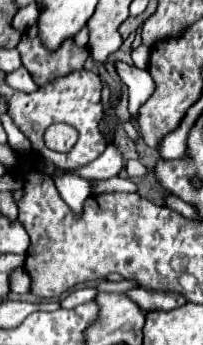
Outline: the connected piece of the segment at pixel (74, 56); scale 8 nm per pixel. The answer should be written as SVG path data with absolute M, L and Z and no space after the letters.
M35 25L25 29L17 49L21 53L23 65L29 69L37 85L45 85L57 77L67 75L69 71L83 69L83 63L89 57L87 47L77 47L73 39L63 41L63 45L55 51L47 49L41 43L39 31Z

